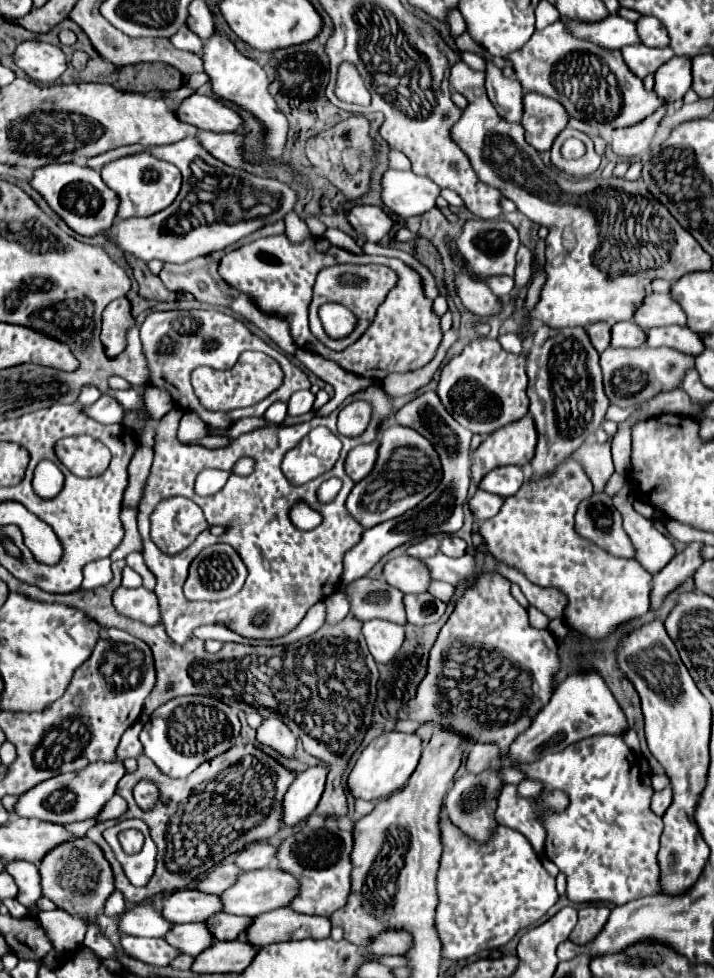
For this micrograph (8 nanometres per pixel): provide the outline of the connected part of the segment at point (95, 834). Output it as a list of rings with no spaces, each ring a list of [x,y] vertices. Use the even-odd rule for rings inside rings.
[[[108,820],[108,822],[98,822],[98,824],[96,824],[94,828],[90,828],[90,830],[88,830],[88,834],[86,834],[86,836],[88,836],[90,840],[94,840],[94,842],[96,842],[96,844],[98,844],[98,846],[100,846],[100,848],[102,848],[104,852],[106,852],[106,858],[108,858],[108,860],[110,860],[110,850],[108,850],[108,844],[106,844],[106,840],[104,840],[102,832],[104,832],[104,830],[108,828],[108,826],[114,826],[116,822],[118,822],[118,820]]]

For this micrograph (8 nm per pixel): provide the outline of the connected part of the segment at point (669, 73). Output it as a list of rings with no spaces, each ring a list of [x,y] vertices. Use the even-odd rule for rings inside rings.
[[[674,56],[656,72],[654,90],[662,100],[682,100],[692,86],[692,60],[686,56]]]

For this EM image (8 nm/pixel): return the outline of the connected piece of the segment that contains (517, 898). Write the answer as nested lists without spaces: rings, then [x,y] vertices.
[[[442,818],[442,860],[438,870],[438,910],[436,910],[436,928],[442,940],[442,956],[448,960],[468,958],[472,954],[486,950],[494,950],[504,946],[514,934],[522,928],[528,928],[536,920],[540,920],[558,900],[554,878],[544,870],[540,858],[532,850],[530,842],[520,834],[506,826],[500,826],[488,844],[474,844],[472,840],[464,840],[464,836]]]

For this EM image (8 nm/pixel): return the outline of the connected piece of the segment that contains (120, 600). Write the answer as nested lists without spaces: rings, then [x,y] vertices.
[[[120,586],[114,592],[114,608],[118,612],[122,612],[122,616],[140,620],[148,626],[160,622],[160,608],[158,608],[156,594],[146,590],[144,586],[140,586],[140,588]]]

